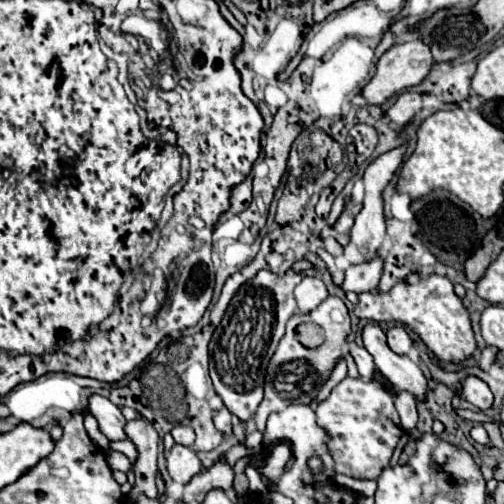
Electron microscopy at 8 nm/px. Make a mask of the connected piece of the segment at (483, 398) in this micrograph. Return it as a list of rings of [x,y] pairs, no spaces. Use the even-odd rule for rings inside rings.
[[[468,375],[462,381],[462,397],[472,403],[474,407],[478,407],[480,411],[488,411],[492,407],[492,391],[490,387],[478,379],[476,375]]]

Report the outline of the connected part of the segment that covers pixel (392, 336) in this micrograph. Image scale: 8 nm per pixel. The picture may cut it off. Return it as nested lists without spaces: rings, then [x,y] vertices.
[[[402,325],[390,327],[390,329],[386,331],[386,337],[388,337],[390,349],[392,349],[394,353],[398,353],[398,355],[406,355],[406,353],[410,351],[410,347],[412,347],[412,339],[410,339],[410,335],[406,333],[406,329],[404,329]]]

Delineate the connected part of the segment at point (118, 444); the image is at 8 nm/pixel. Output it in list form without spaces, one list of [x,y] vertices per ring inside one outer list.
[[[128,440],[111,441],[110,449],[123,452],[130,459],[132,466],[134,467],[134,463],[138,457],[138,451],[131,441]]]

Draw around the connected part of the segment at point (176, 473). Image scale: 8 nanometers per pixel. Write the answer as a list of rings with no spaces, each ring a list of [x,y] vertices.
[[[178,443],[168,451],[166,457],[166,469],[170,473],[170,477],[178,483],[188,483],[196,473],[200,473],[202,463],[196,455],[194,449],[190,447],[180,447]]]

